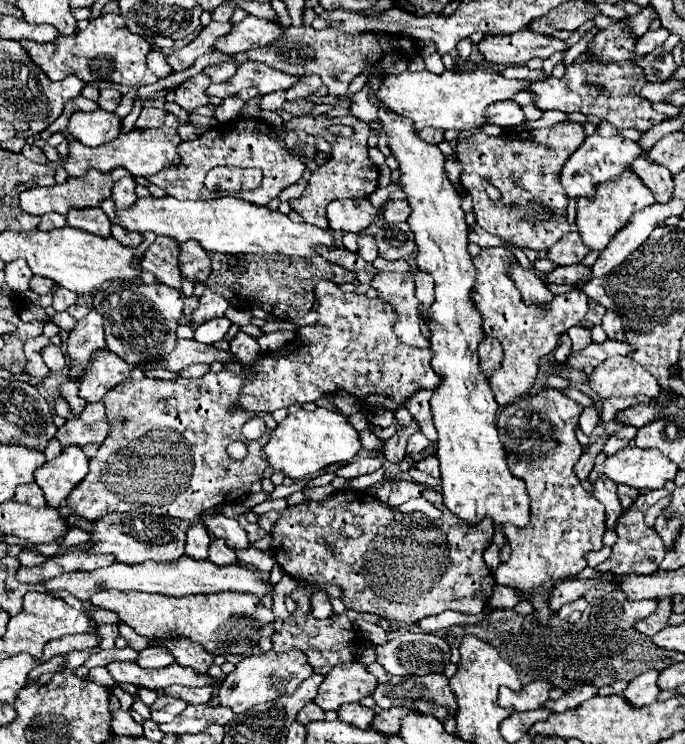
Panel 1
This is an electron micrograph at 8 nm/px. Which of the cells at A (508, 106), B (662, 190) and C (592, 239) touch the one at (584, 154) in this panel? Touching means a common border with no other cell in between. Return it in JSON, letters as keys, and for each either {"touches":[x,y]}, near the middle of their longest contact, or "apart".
{"A":"apart","B":{"touches":[634,159]},"C":{"touches":[603,183]}}

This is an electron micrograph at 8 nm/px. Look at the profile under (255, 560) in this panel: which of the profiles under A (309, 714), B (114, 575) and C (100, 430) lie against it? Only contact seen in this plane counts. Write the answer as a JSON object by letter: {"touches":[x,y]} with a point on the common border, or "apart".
{"A":"apart","B":{"touches":[250,567]},"C":"apart"}

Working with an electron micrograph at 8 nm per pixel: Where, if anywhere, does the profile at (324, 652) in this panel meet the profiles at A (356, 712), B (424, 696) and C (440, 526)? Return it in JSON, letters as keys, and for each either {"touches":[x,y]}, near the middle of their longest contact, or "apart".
{"A":"apart","B":"apart","C":{"touches":[305,581]}}

